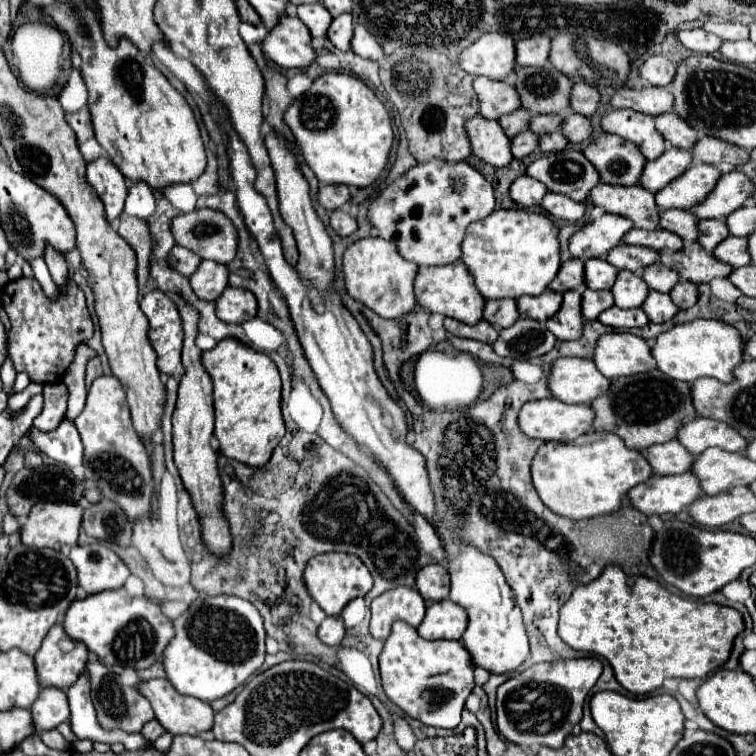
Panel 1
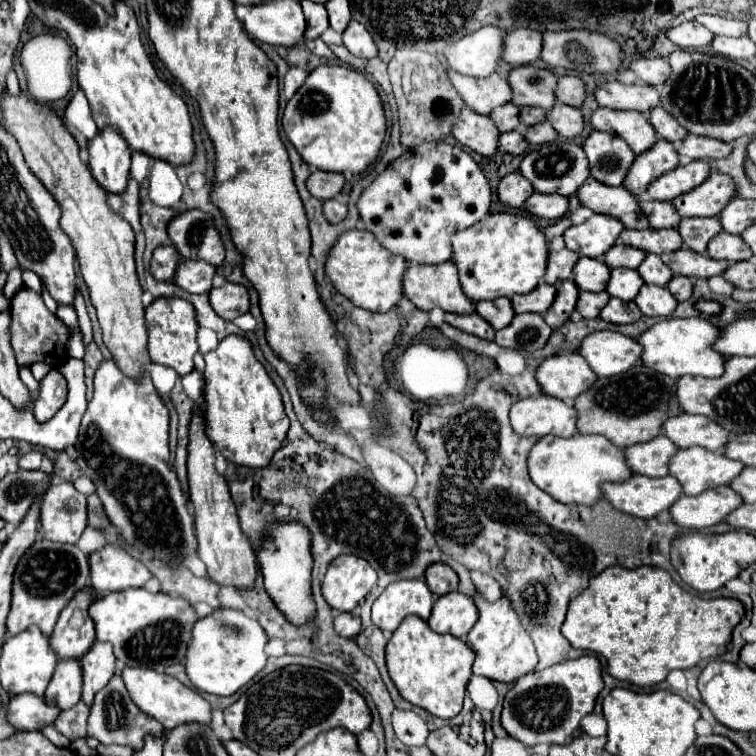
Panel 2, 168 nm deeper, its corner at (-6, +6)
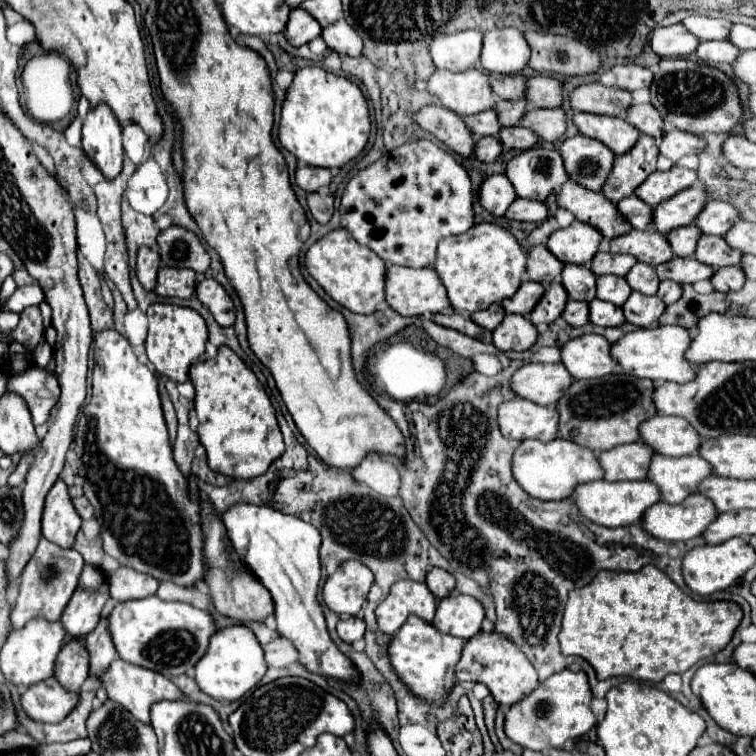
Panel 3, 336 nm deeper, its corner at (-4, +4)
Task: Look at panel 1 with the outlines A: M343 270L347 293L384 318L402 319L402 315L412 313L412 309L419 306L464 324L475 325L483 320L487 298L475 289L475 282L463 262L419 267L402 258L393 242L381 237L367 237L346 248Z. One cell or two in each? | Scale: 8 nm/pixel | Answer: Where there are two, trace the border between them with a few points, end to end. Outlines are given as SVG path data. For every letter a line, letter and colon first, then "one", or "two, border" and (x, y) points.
A: two, border (419, 267), (413, 284), (414, 297), (418, 305)

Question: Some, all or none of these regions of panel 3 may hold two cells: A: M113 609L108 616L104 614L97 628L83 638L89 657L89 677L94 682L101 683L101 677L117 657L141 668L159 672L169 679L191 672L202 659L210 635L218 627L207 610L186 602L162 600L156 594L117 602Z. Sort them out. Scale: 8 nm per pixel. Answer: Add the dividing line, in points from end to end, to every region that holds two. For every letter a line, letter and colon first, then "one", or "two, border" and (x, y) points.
A: two, border (107, 616), (106, 628), (117, 656)

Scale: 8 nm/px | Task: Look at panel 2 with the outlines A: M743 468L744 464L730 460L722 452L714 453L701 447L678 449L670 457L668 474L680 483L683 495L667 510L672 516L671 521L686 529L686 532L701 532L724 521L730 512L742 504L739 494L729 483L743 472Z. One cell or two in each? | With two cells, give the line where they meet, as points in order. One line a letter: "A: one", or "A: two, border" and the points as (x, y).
A: two, border (728, 485), (712, 487), (697, 495), (683, 495)

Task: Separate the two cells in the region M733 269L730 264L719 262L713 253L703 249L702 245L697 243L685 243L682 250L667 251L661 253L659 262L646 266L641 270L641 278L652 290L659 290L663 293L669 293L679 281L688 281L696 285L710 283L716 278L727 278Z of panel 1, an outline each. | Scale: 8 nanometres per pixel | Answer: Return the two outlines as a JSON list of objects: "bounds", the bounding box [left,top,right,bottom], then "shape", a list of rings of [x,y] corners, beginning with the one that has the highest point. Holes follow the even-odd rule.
[{"bounds":[660,243,733,285],"shape":[[[685,243],[682,250],[663,252],[660,261],[675,270],[679,281],[696,285],[710,283],[716,278],[727,278],[733,271],[730,264],[719,262],[713,253],[697,243]]]},{"bounds":[640,261,679,293],"shape":[[[661,261],[646,266],[644,270],[641,270],[640,275],[649,288],[663,293],[669,293],[679,282],[679,277],[675,270],[671,270]]]}]

